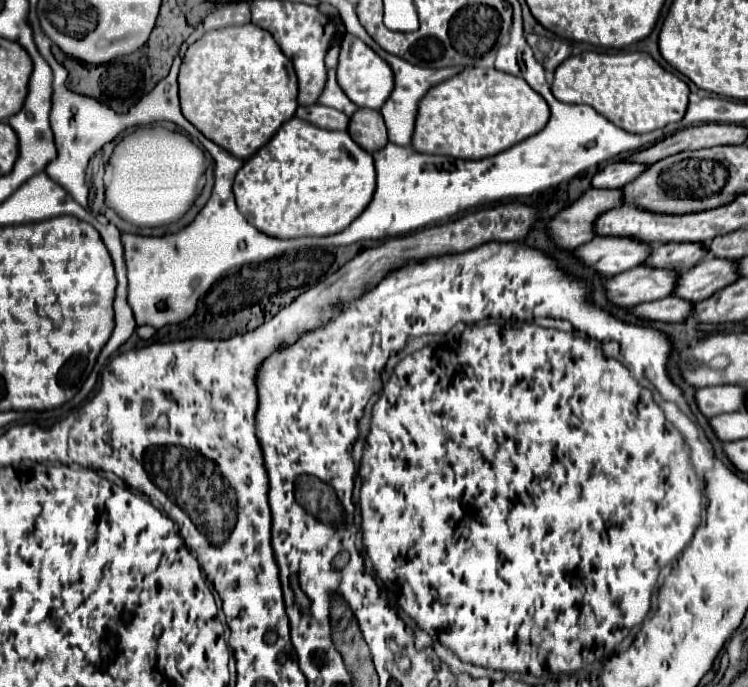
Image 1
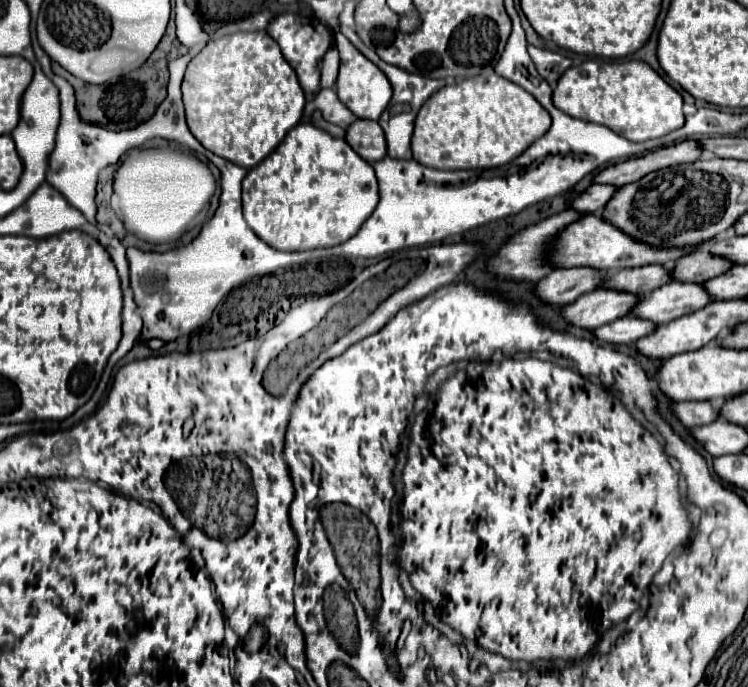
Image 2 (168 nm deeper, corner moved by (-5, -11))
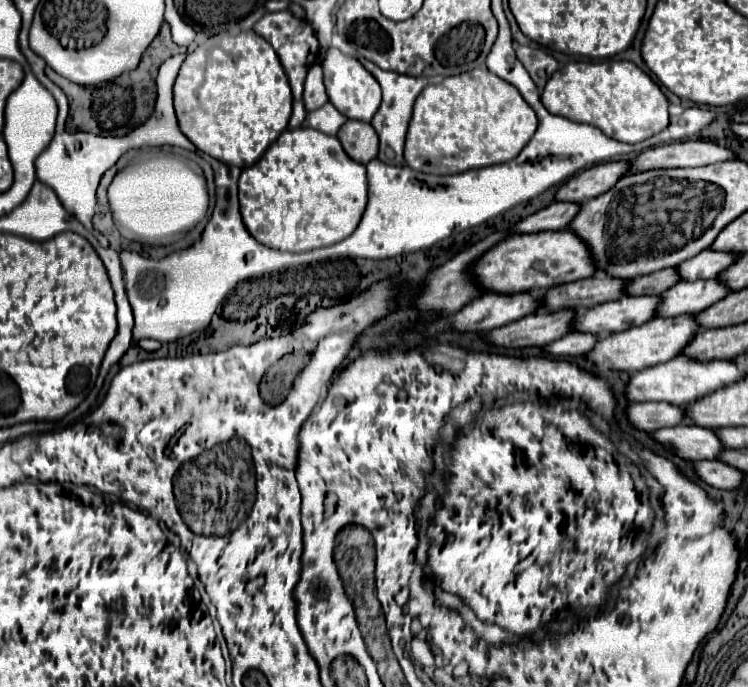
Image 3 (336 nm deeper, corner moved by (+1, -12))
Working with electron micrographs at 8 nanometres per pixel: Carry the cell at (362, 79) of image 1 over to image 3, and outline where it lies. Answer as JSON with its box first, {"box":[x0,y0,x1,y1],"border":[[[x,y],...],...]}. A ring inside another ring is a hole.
{"box":[322,48,382,122],"border":[[[330,48],[324,54],[322,68],[324,68],[324,84],[328,78],[328,84],[326,84],[328,100],[336,106],[336,110],[350,120],[370,122],[382,102],[382,90],[380,90],[380,84],[376,84],[374,76],[356,58],[342,54],[338,48]]]}

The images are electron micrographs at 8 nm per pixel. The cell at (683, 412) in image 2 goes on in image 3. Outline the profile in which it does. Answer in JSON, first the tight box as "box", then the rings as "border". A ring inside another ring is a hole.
{"box":[628,402,688,432],"border":[[[640,402],[628,408],[630,422],[646,432],[656,432],[658,428],[684,424],[688,422],[684,414],[686,410],[682,406],[672,406],[668,402]]]}

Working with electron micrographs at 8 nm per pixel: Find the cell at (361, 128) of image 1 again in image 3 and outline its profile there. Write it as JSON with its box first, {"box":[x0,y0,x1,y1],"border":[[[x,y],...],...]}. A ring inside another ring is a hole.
{"box":[338,120,378,164],"border":[[[348,120],[338,132],[338,140],[348,156],[360,164],[368,164],[378,154],[378,136],[368,122]]]}

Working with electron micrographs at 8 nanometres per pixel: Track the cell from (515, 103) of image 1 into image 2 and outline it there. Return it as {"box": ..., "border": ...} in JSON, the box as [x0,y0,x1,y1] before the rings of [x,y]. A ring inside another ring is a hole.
{"box":[412,77,550,169],"border":[[[474,77],[444,85],[420,109],[412,135],[414,159],[432,169],[490,169],[516,159],[550,127],[550,115],[516,83],[500,77]]]}

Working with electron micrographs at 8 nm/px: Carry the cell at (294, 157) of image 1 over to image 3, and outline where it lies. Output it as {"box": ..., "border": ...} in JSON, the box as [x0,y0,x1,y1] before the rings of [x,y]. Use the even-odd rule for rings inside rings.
{"box":[238,126,368,254],"border":[[[300,126],[284,130],[254,166],[242,170],[238,196],[244,226],[260,244],[302,254],[332,246],[356,230],[368,202],[366,166],[356,164],[336,136]]]}

